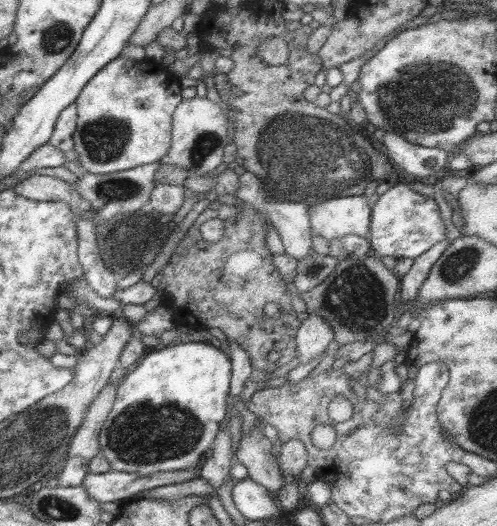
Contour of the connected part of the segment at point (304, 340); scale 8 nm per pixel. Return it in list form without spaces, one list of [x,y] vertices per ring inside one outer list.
[[[308,314],[302,320],[295,334],[295,357],[299,364],[304,364],[323,354],[326,346],[333,341],[334,333],[323,318]]]

